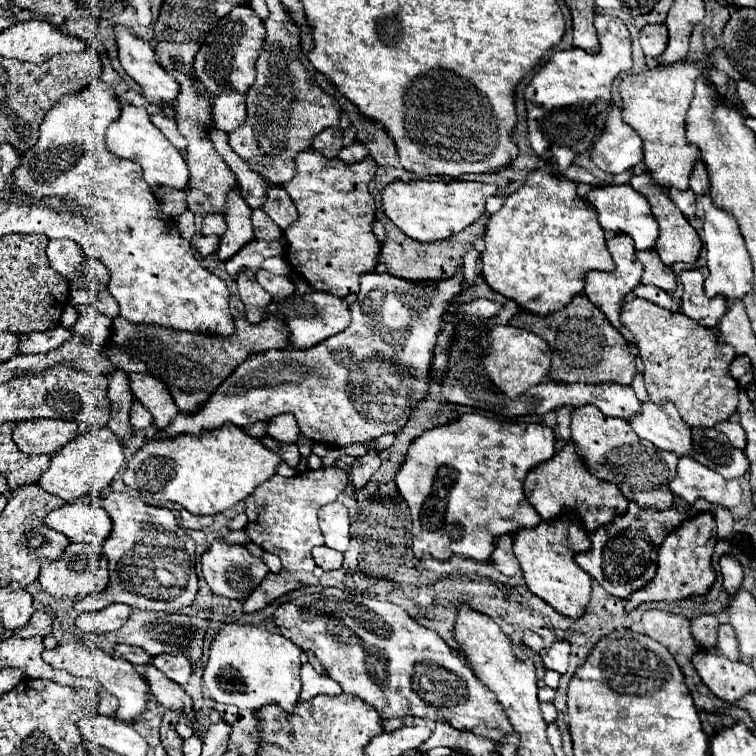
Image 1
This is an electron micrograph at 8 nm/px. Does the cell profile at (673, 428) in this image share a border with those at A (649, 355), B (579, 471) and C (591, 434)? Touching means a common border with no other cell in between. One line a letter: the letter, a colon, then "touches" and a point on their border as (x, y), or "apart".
A: touches (676, 409)
B: apart
C: touches (651, 441)

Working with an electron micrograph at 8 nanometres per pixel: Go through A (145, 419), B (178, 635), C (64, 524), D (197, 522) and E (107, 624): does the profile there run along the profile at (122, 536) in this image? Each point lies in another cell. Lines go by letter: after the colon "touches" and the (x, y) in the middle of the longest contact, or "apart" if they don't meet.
A: apart
B: touches (147, 610)
C: touches (110, 521)
D: touches (178, 521)
E: touches (106, 606)

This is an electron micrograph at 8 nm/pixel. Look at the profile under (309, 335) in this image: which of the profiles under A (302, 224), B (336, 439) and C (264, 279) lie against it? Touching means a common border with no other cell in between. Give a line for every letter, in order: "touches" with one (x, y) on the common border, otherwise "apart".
A: touches (328, 293)
B: touches (327, 337)
C: touches (285, 297)

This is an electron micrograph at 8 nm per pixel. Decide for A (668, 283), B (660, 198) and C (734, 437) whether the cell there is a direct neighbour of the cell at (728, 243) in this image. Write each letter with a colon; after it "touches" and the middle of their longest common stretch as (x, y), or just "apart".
A: apart
B: touches (701, 242)
C: apart

